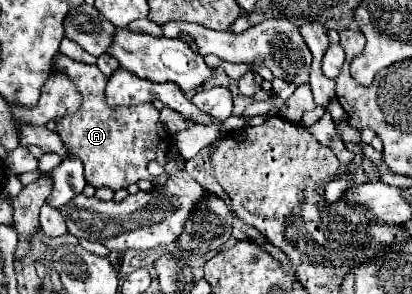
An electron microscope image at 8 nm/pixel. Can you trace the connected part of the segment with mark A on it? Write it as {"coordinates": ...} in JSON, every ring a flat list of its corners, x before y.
{"coordinates":[[58,55,58,69,66,71,66,75,74,81,74,85,82,93,80,109,74,115,58,119,56,123,58,123,58,135,68,153,80,157,84,163,84,179,96,189,110,187,112,191,126,189,128,185,138,183,140,179,164,185,168,179,166,173,156,179,152,179,152,175,148,173,150,161,158,161,160,165,164,165,164,157,170,147,170,135,162,127,154,105,144,103,136,107,110,109,104,97,104,87,108,79,100,73,96,65,78,63,74,59]]}

